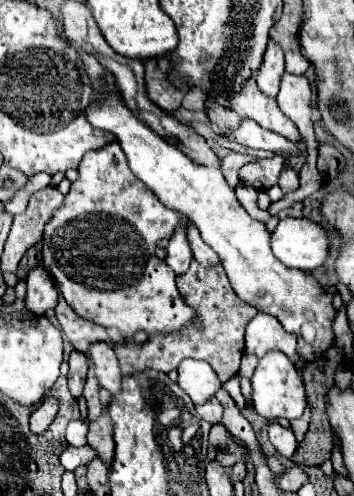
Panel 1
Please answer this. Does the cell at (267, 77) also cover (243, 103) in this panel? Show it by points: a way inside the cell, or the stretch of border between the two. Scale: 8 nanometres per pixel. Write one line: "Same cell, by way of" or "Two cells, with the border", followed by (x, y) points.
Two cells, with the border (255, 77), (257, 87), (262, 91), (262, 94), (264, 94), (264, 96), (270, 97), (271, 99), (276, 99)

